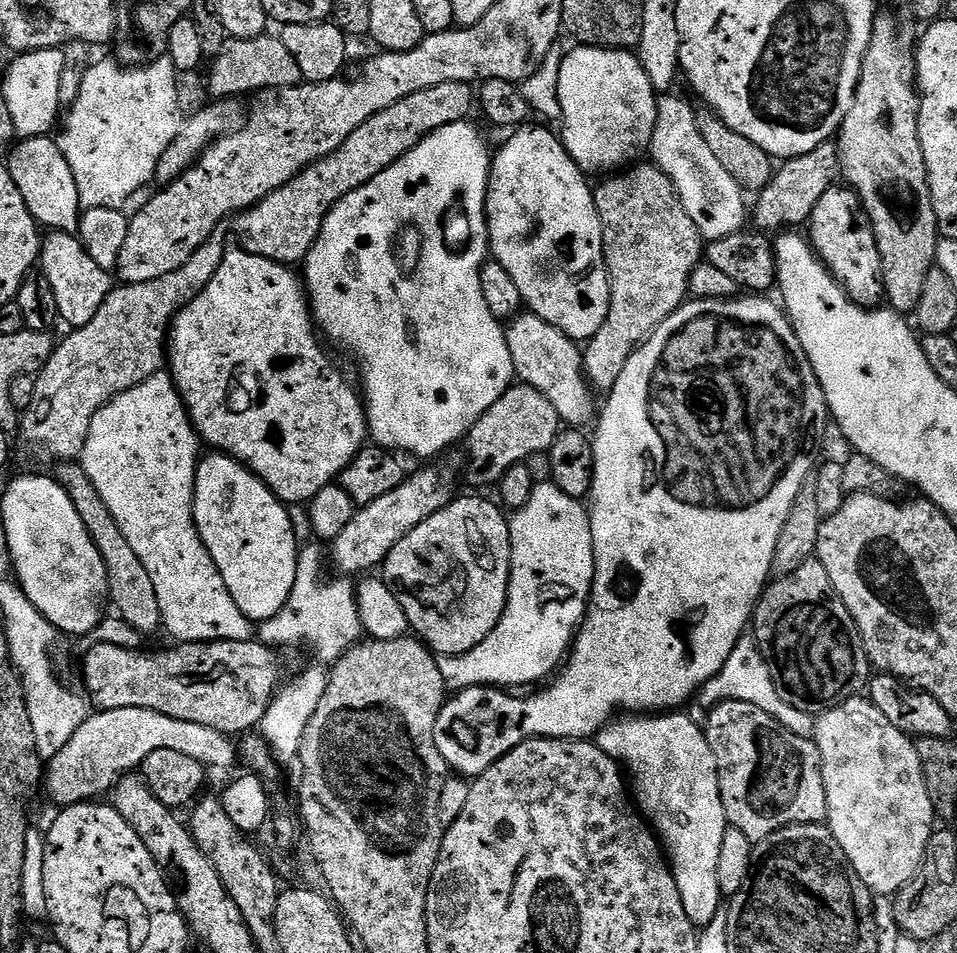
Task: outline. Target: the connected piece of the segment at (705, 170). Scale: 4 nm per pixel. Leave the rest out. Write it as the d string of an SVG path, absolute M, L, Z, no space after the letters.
M664 95L657 99L656 109L658 110L658 118L656 119L655 134L652 135L652 142L648 150L649 153L652 152L651 159L656 167L663 170L672 180L686 214L690 214L690 218L694 218L694 226L698 226L705 241L721 240L730 234L741 231L745 227L744 198L746 198L746 192L722 168L721 163L714 158L711 149L704 142L704 138L698 131L697 109L691 108L680 96Z

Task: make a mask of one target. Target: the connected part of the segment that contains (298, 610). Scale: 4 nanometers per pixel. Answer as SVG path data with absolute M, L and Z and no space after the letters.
M311 542L299 551L296 561L296 577L294 590L290 590L290 598L274 618L263 621L258 628L258 636L269 646L280 644L309 644L316 648L316 660L324 668L312 664L293 684L285 683L277 691L270 702L262 722L258 725L259 735L264 737L272 747L272 754L281 765L288 764L300 755L302 738L306 734L306 726L310 718L314 718L314 710L318 710L318 702L328 685L328 673L332 665L354 644L359 644L365 635L360 615L356 609L356 590L351 579L328 580L322 578L326 552L319 543Z

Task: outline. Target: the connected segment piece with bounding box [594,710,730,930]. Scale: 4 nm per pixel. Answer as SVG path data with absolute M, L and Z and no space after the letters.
M680 710L667 714L624 714L605 724L596 733L594 743L626 773L634 803L666 853L674 882L678 882L678 894L682 894L682 906L686 906L686 918L690 918L696 929L702 930L722 911L722 897L718 890L718 853L722 851L722 834L726 834L730 825L722 806L714 750L710 750L703 727L684 714Z

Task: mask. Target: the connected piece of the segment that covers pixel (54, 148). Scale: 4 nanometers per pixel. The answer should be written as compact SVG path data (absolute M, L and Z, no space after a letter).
M33 136L21 139L9 152L6 163L8 173L22 194L27 209L39 225L68 233L75 233L79 229L82 209L77 183L69 163L61 153L59 143L53 137Z

